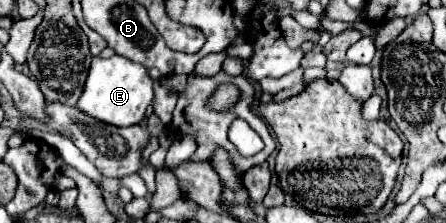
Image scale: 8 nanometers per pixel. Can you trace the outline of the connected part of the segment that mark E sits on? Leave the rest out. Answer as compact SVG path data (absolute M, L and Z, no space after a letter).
M95 56L77 108L95 120L123 128L139 124L145 118L145 110L151 98L153 98L153 80L149 78L145 66L135 64L123 56L111 56L111 58Z

